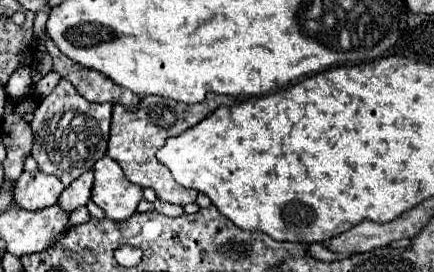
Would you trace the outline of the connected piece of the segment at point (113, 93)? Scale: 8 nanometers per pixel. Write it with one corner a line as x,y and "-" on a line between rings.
49,35
45,37
45,45
47,45
47,51
49,55
53,57
53,71
57,71
61,77
67,77
73,87
91,103
103,103
103,101
109,101
109,103
121,103
129,109
137,109
139,103
141,103
141,97
135,95
133,91
121,87
121,85
115,85
107,75
103,73
97,73
89,67
83,67
75,61
71,61
69,57
65,57
55,45
53,41
49,39

